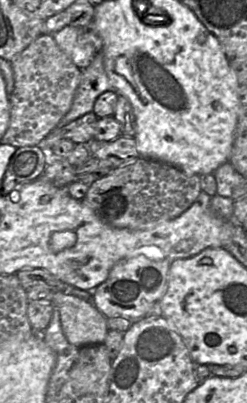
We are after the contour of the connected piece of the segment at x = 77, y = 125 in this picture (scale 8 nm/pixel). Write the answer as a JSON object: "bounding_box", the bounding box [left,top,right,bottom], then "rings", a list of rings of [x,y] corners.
{"bounding_box":[37,112,98,151],"rings":[[[89,112],[63,127],[56,127],[37,146],[43,151],[52,149],[62,139],[71,140],[75,144],[85,144],[94,140],[94,128],[97,120],[98,117],[93,112]]]}

